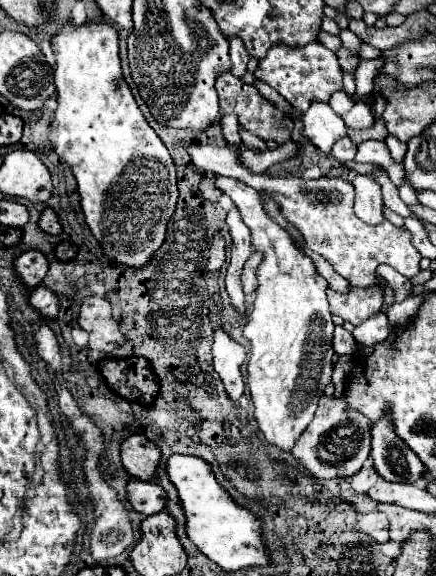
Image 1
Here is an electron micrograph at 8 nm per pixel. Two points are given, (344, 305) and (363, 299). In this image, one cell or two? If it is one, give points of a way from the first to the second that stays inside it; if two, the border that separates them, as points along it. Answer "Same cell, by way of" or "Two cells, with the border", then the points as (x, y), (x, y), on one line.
Same cell, by way of (355, 308)

